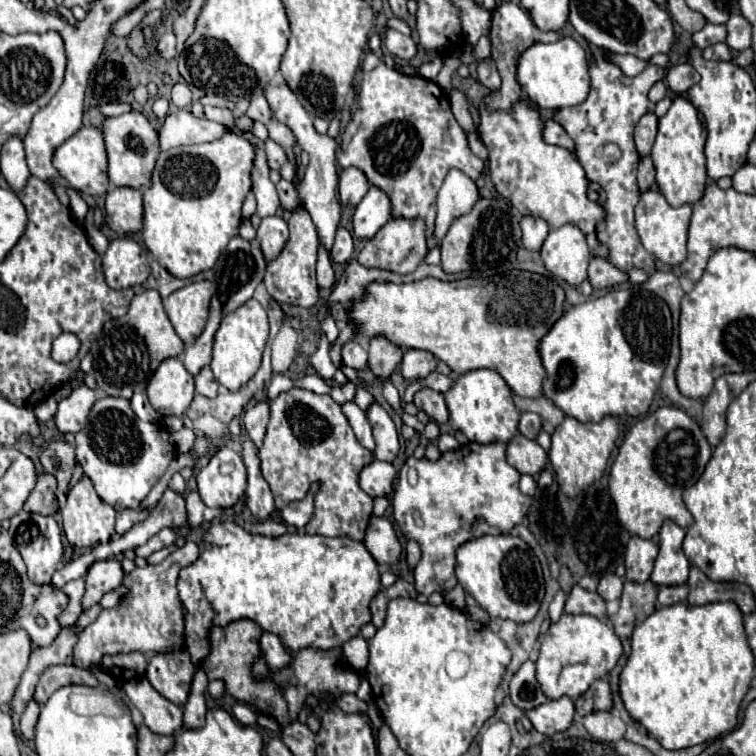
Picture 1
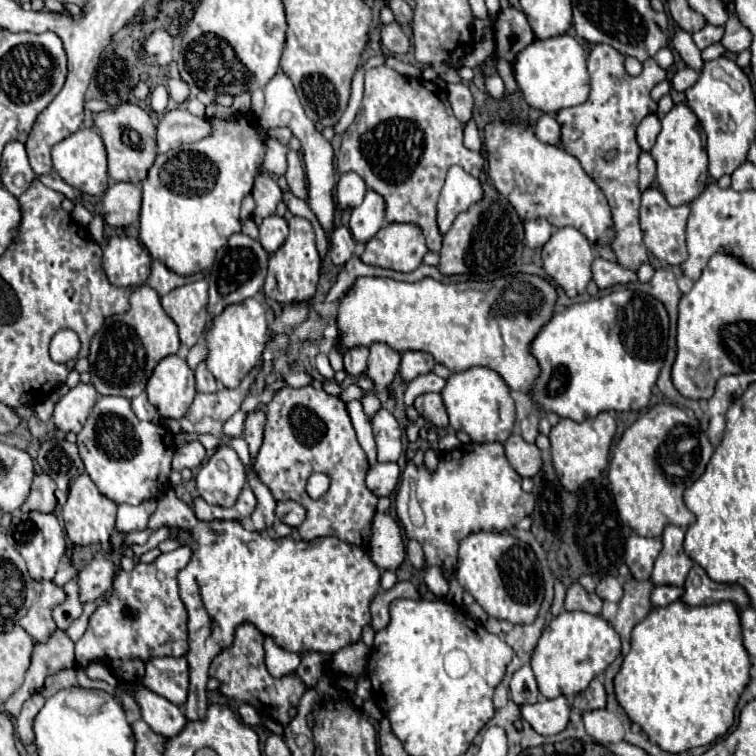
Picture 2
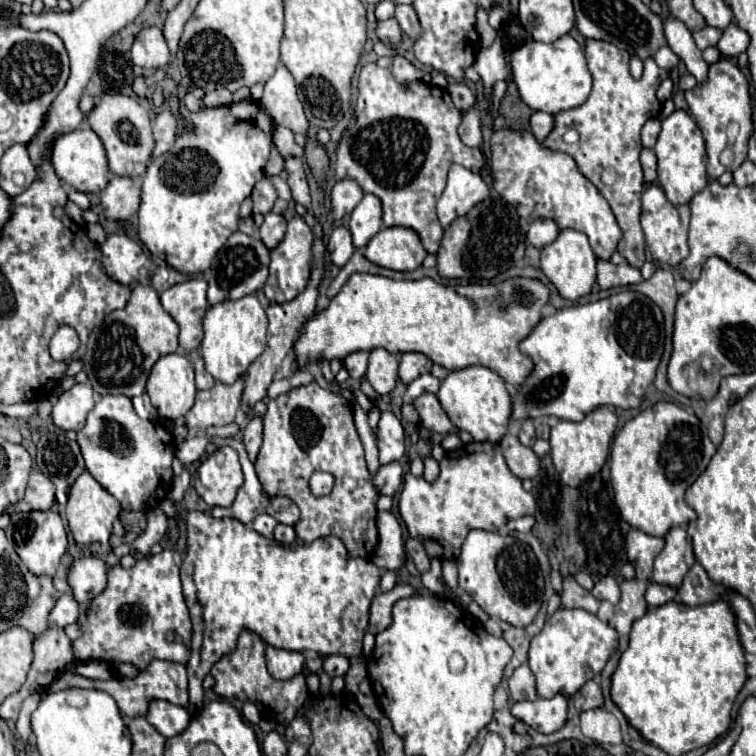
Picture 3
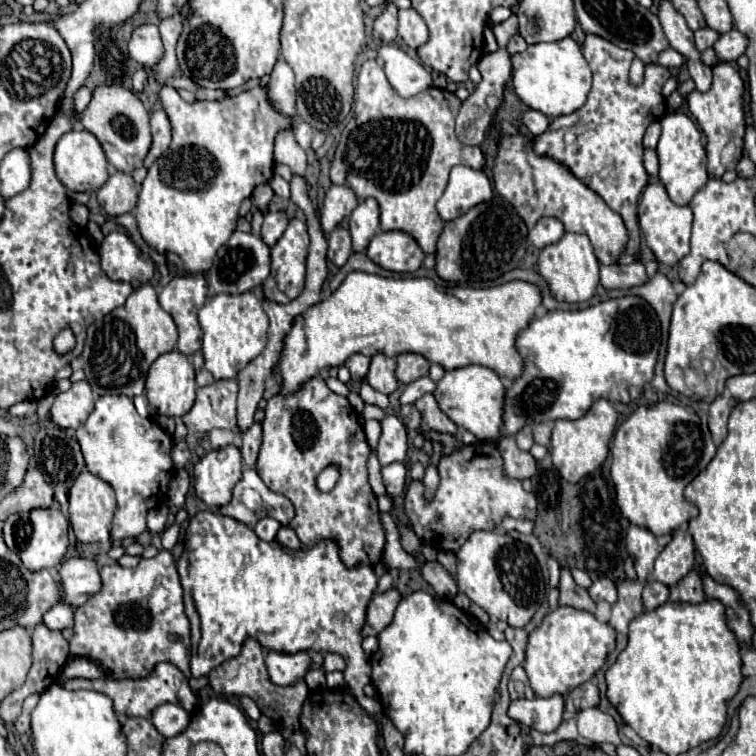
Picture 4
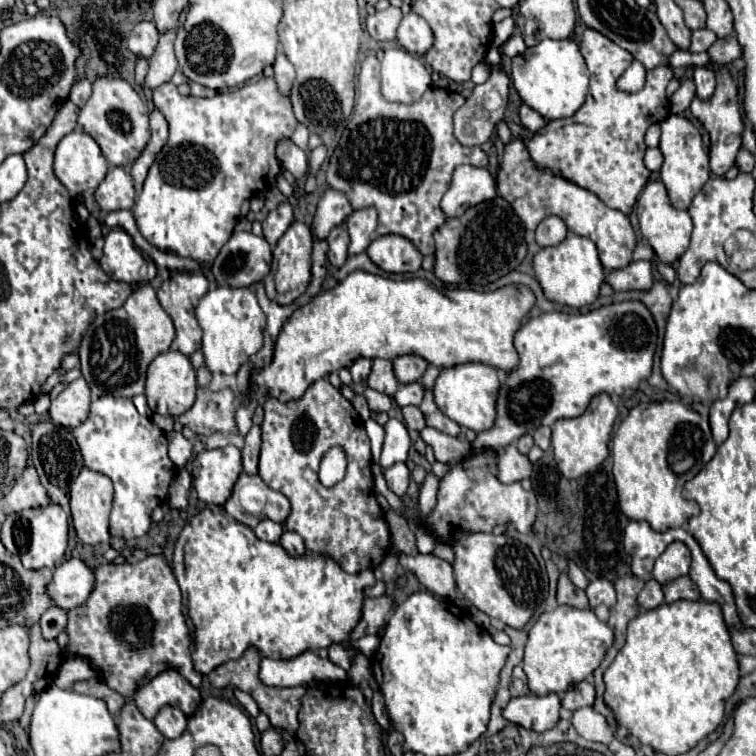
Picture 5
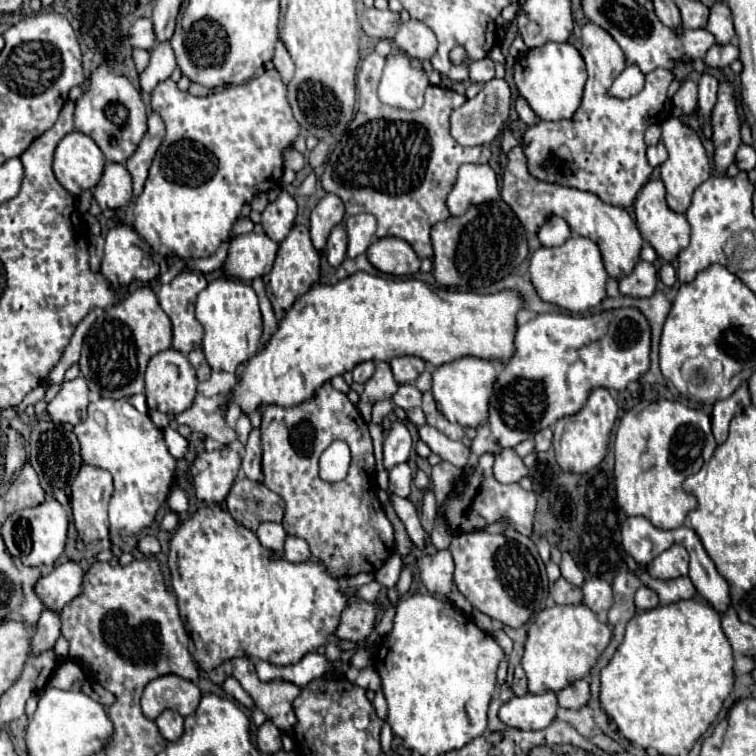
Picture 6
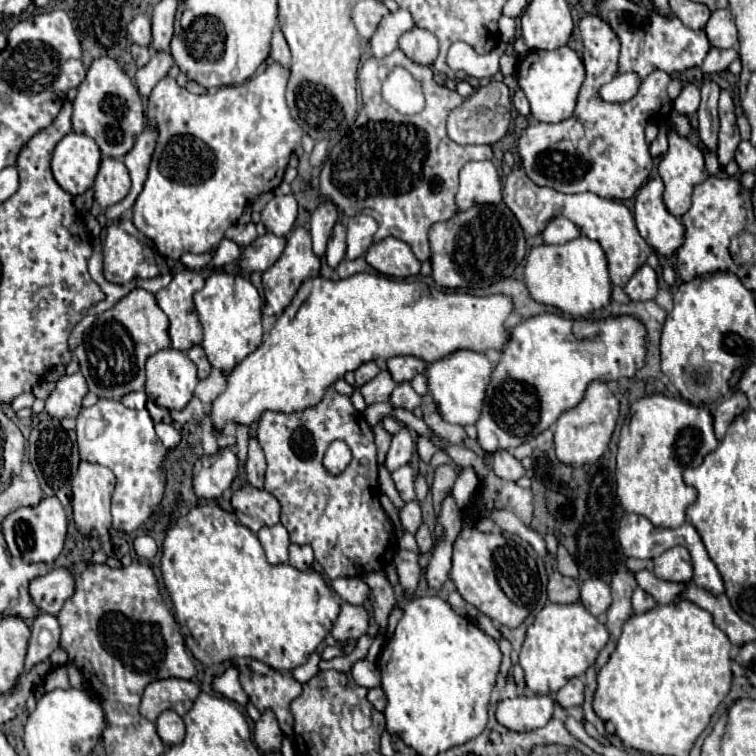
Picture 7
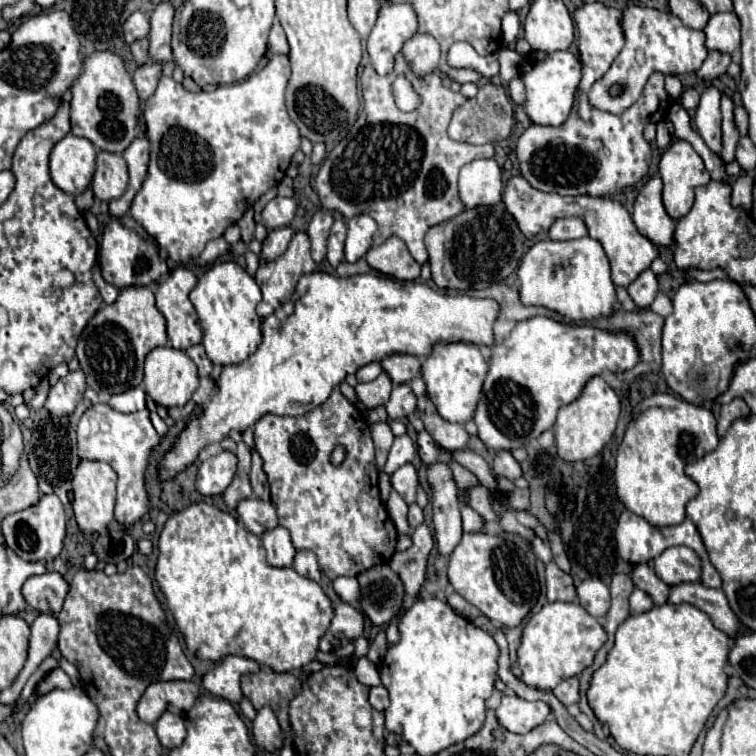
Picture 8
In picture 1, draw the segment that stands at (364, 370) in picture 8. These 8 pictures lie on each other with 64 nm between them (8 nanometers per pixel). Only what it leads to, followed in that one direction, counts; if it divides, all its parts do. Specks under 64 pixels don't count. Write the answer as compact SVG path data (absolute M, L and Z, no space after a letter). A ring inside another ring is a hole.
M350 340L342 348L342 360L354 370L364 370L368 364L368 350L358 340Z

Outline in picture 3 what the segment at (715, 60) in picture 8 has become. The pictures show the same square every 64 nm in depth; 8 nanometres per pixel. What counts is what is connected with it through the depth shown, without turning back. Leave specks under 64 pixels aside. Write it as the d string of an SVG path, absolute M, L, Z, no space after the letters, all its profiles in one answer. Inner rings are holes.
M732 22L732 24L724 30L724 34L722 34L722 38L718 40L716 48L720 50L722 56L726 56L726 58L736 58L738 54L742 54L742 52L748 48L748 44L750 44L750 36L748 36L744 30L740 30L740 28L736 26L736 22Z

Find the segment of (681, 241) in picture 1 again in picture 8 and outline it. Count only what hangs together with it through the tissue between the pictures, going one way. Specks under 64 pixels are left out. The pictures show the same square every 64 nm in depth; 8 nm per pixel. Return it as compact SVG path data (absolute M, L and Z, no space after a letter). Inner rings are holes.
M652 176L634 200L632 220L642 236L656 246L670 246L674 238L674 220L666 214L662 204L662 178Z

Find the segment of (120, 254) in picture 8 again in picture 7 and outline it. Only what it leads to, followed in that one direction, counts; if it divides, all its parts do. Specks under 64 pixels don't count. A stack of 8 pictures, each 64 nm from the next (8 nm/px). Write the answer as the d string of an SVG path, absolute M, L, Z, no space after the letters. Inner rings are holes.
M110 224L104 238L104 278L114 284L128 284L130 280L154 278L160 274L156 266L156 252L128 234L120 224Z

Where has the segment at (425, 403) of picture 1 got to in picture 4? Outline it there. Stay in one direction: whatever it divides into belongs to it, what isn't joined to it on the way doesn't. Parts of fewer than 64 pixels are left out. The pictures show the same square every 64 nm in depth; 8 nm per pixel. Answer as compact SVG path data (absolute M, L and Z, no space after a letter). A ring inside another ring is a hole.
M424 394L418 402L416 408L422 414L422 430L436 430L436 432L446 432L446 434L456 434L456 424L438 408L436 400L432 394Z

